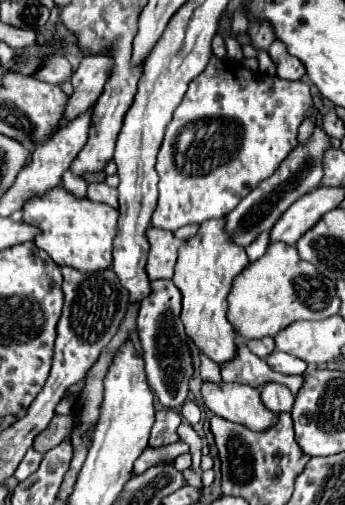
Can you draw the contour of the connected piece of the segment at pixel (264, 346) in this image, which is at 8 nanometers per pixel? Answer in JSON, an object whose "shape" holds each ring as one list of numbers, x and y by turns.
{"shape":[[264,338,264,340,248,340,246,346,248,346,258,358,264,358,264,360,276,350,272,338]]}

